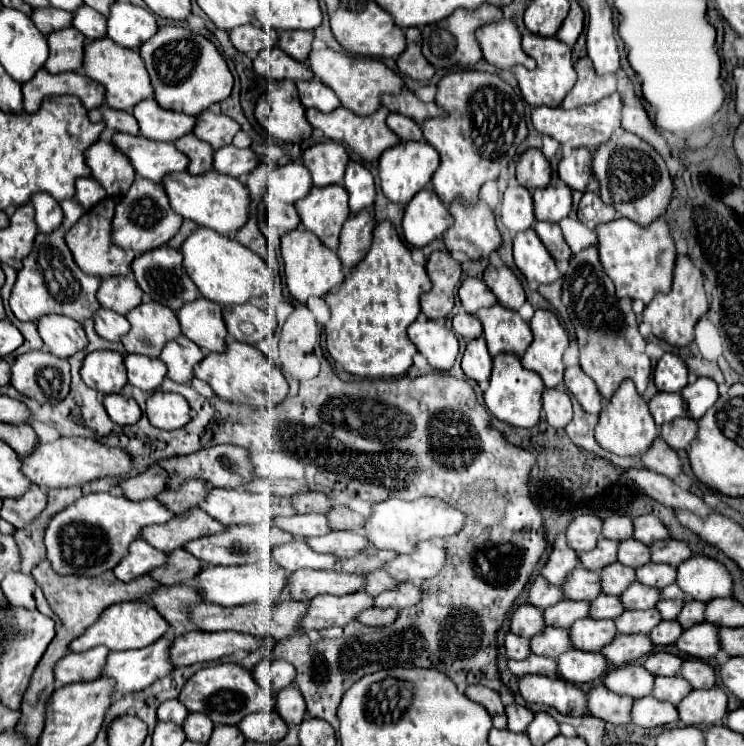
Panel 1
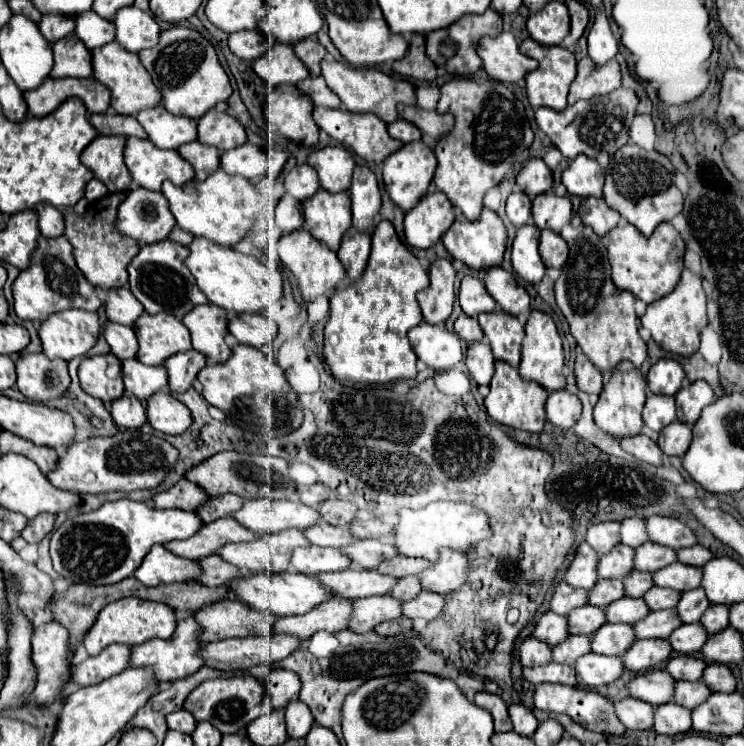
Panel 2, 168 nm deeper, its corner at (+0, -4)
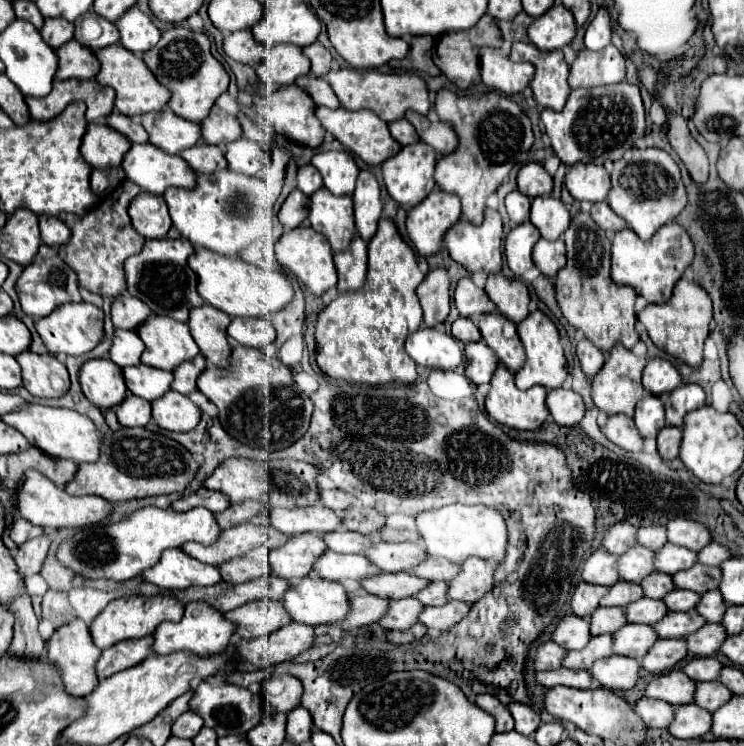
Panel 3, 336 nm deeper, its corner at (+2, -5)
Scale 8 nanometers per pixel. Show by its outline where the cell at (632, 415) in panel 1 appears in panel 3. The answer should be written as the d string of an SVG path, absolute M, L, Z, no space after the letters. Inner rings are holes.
M616 344L610 350L610 354L608 354L604 366L600 368L598 376L592 378L592 400L594 400L594 404L602 412L606 412L608 416L610 414L620 414L620 412L634 416L636 402L644 398L644 388L642 388L642 382L640 382L644 366L646 366L644 358L636 356L632 350L624 348L622 344Z

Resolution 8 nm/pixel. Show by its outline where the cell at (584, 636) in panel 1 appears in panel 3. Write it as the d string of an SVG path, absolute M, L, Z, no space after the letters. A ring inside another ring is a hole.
M626 624L614 634L614 652L630 658L642 658L660 640L654 626L648 624Z

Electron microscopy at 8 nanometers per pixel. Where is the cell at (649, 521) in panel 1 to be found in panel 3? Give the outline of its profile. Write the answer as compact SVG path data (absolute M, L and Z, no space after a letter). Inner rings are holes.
M676 518L674 522L668 522L666 528L668 528L668 542L670 544L684 546L694 552L700 552L712 540L710 530L704 524L694 522L694 520Z

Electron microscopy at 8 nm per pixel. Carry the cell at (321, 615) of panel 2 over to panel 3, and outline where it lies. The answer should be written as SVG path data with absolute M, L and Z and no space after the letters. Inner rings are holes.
M356 588L354 592L350 592L350 606L352 606L350 618L346 622L340 622L338 626L344 630L350 630L350 628L372 624L388 612L388 602L390 600L386 598L368 594L364 588Z

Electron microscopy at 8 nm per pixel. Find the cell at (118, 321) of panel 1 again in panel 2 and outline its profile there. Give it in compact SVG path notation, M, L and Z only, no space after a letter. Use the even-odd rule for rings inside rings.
M108 321L108 323L106 323L106 329L104 329L104 339L106 339L106 343L110 345L112 353L114 353L120 361L136 357L138 343L136 343L136 335L134 335L134 329L132 329L132 327Z

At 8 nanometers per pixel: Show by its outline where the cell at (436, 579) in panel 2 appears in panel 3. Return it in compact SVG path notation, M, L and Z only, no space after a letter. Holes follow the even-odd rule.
M468 558L462 564L462 574L454 578L454 582L448 582L448 598L450 600L462 600L468 604L478 602L486 592L494 586L494 564L482 560L482 558Z

